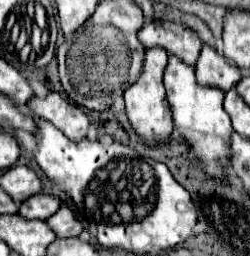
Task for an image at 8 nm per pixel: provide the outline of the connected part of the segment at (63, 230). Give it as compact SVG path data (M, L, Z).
M62 205L46 223L56 233L56 237L78 237L82 231L82 223L66 205Z

